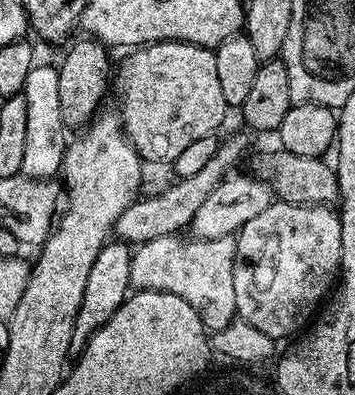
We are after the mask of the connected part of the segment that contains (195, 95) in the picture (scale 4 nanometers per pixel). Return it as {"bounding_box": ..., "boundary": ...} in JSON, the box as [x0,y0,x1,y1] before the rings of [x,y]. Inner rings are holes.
{"bounding_box":[115,40,227,165],"boundary":[[[163,40],[138,47],[126,56],[129,57],[115,68],[115,92],[117,88],[125,138],[133,144],[133,149],[142,161],[154,160],[157,164],[168,165],[179,158],[179,154],[183,154],[184,148],[191,146],[191,142],[212,136],[218,131],[216,128],[225,120],[227,105],[219,86],[219,74],[215,70],[214,49],[187,44],[184,40]]]}

